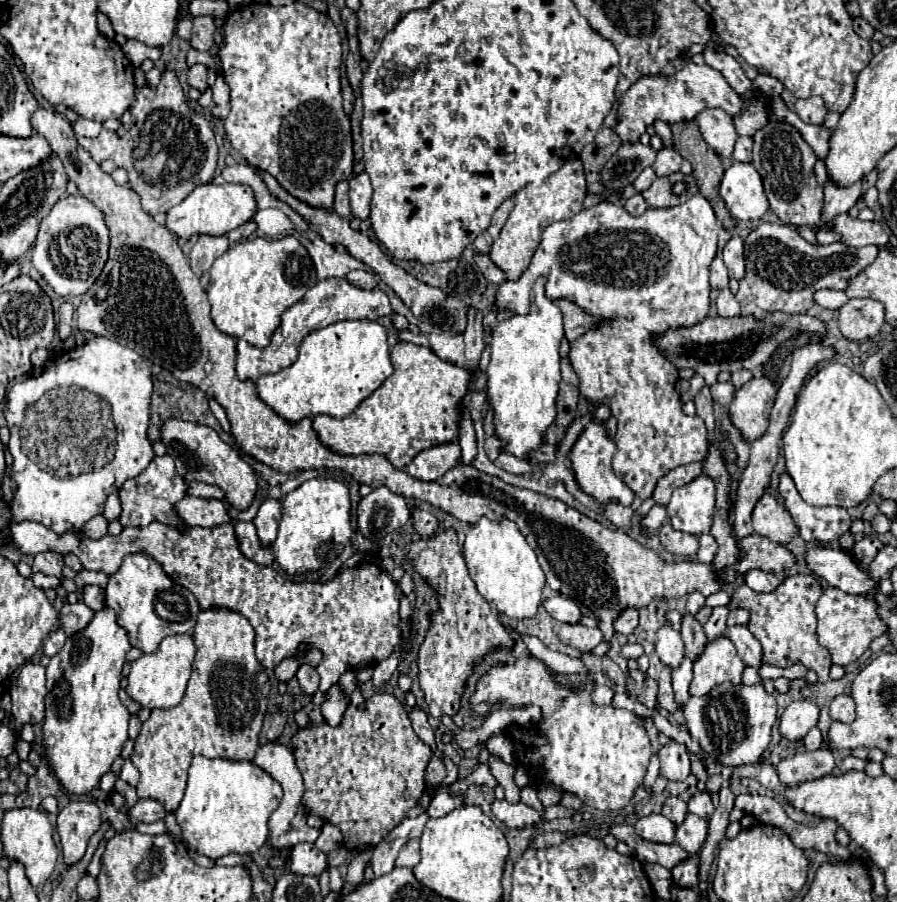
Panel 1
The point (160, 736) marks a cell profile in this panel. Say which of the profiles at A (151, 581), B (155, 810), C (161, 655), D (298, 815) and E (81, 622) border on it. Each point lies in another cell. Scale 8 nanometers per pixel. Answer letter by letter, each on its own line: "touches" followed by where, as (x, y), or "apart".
A: touches (196, 621)
B: touches (155, 800)
C: touches (188, 679)
D: touches (255, 752)
E: apart

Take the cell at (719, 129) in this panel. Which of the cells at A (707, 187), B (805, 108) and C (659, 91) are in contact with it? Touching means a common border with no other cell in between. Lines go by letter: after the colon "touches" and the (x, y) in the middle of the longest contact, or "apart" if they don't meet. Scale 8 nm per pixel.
A: touches (706, 142)
B: apart
C: touches (713, 107)

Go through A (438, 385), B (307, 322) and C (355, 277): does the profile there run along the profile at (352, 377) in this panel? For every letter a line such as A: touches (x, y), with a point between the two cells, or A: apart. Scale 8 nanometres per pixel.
A: touches (366, 397)
B: touches (304, 338)
C: apart

